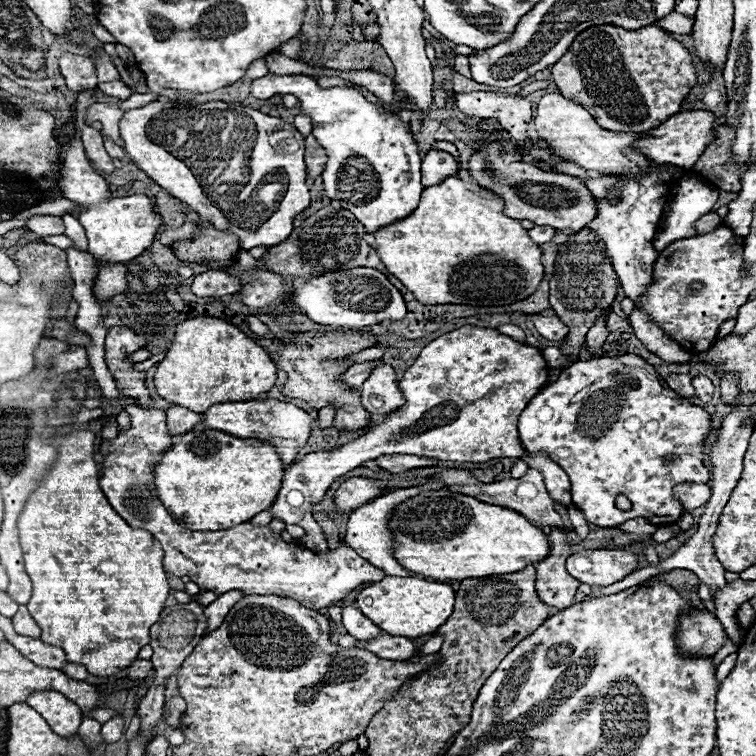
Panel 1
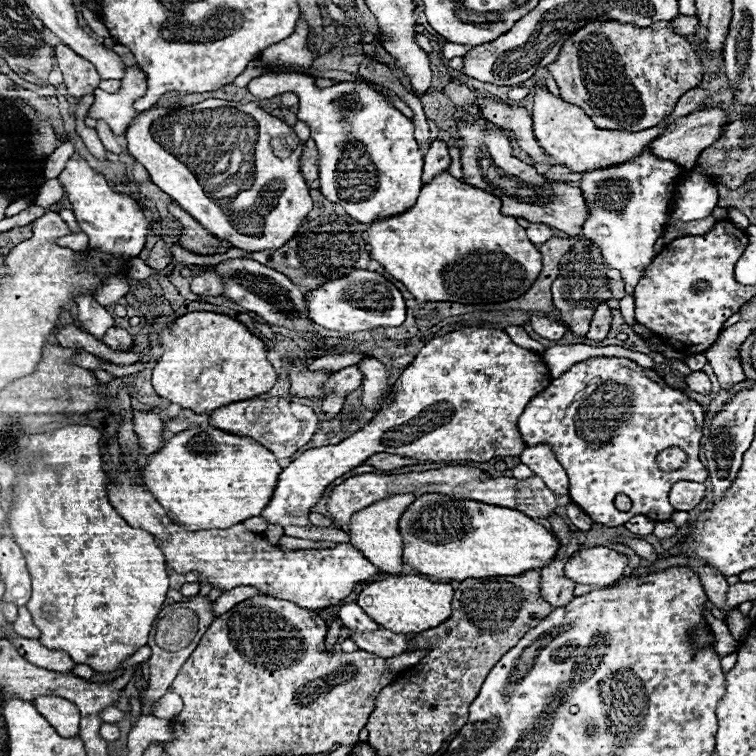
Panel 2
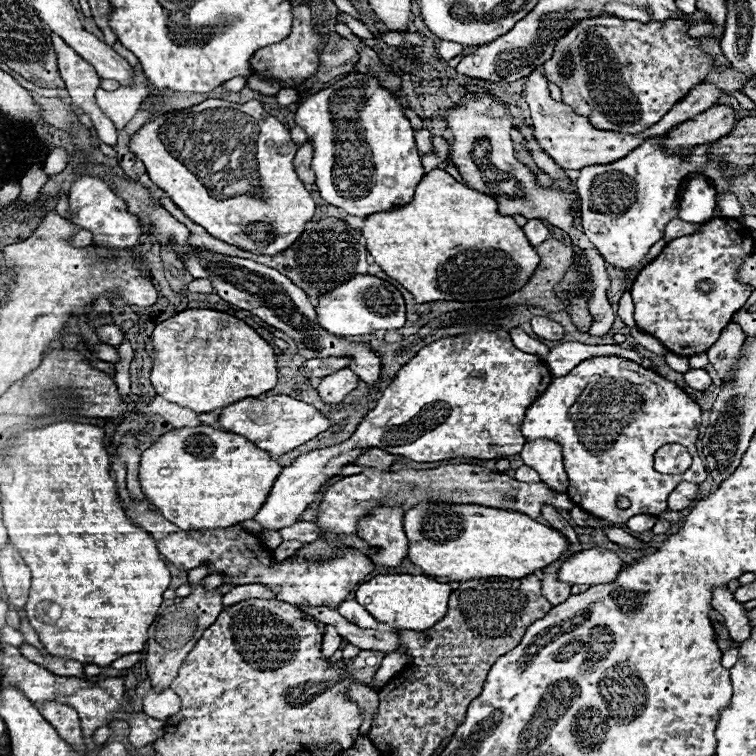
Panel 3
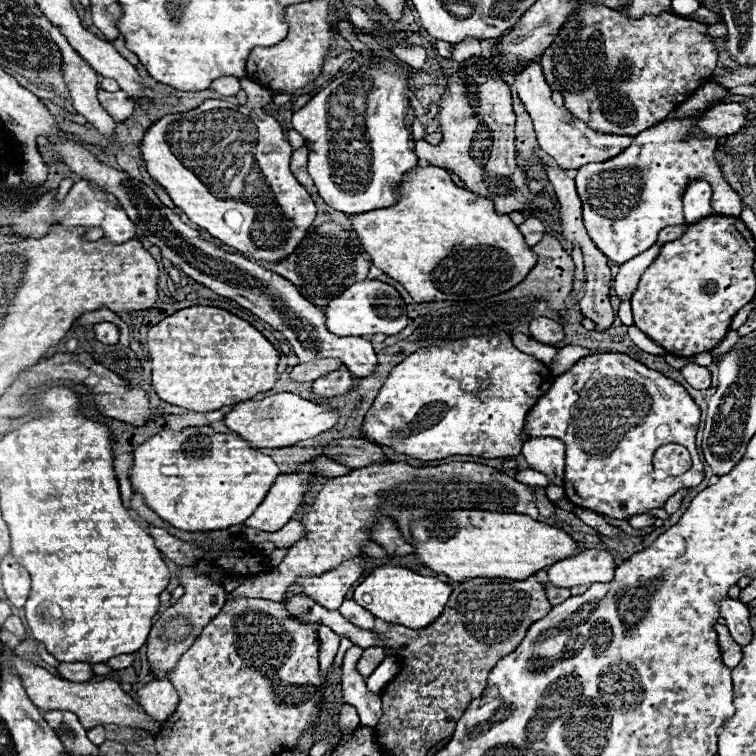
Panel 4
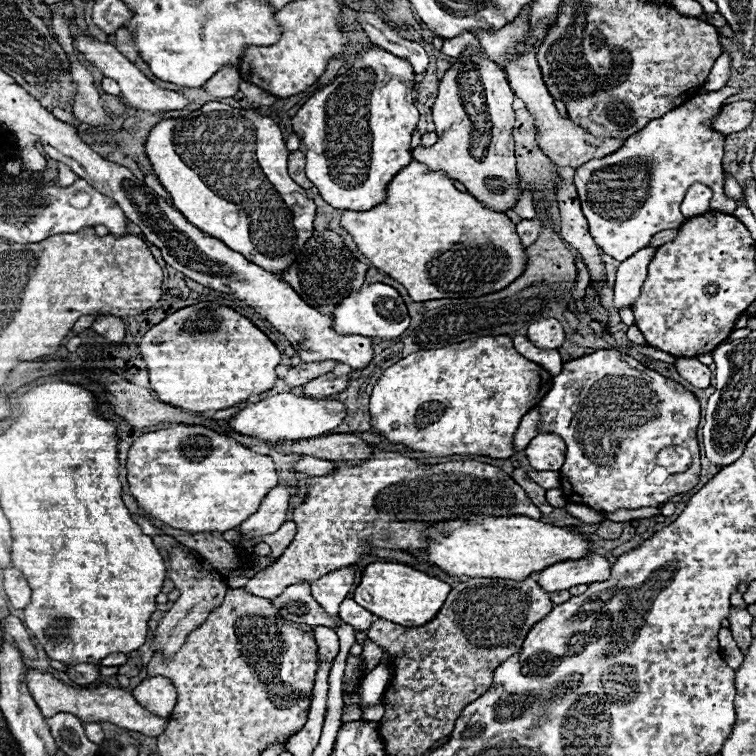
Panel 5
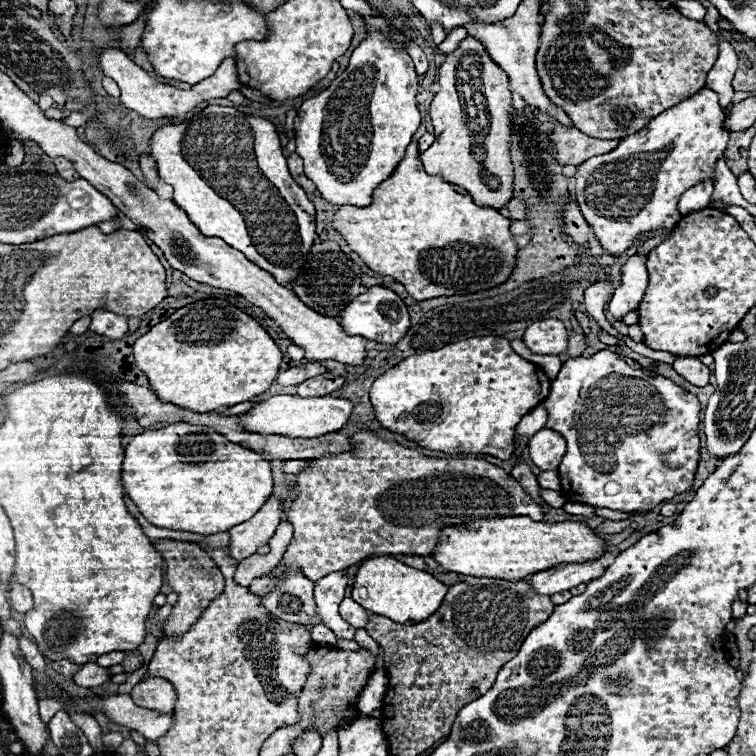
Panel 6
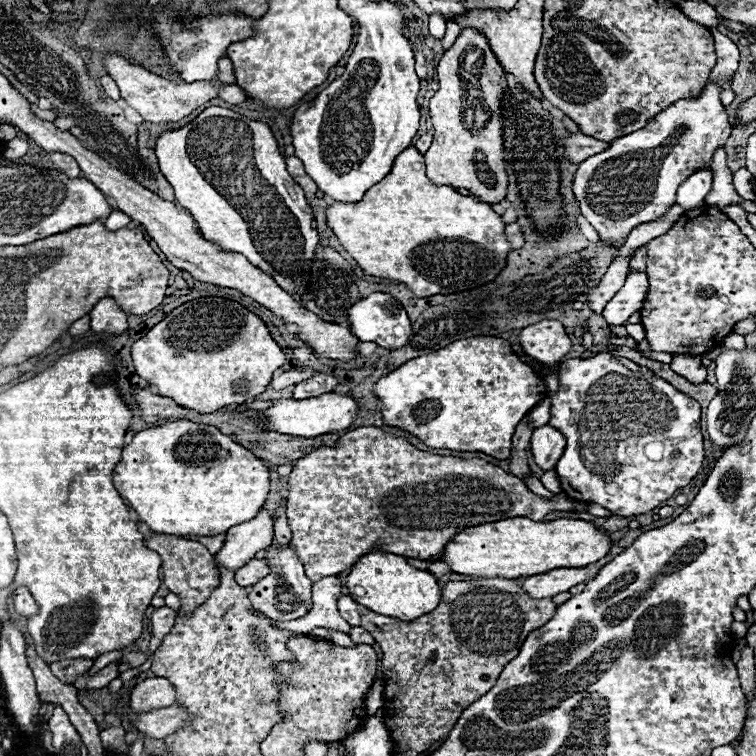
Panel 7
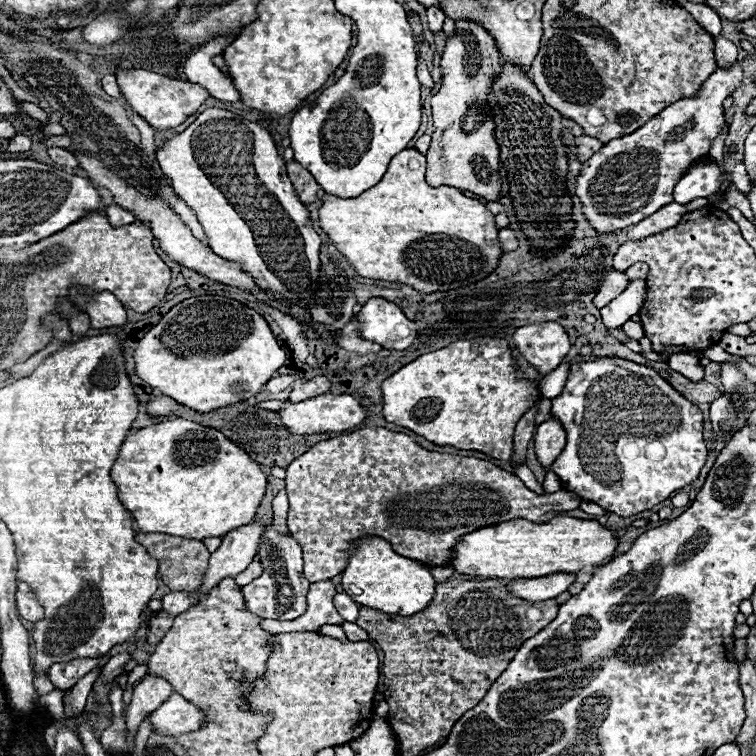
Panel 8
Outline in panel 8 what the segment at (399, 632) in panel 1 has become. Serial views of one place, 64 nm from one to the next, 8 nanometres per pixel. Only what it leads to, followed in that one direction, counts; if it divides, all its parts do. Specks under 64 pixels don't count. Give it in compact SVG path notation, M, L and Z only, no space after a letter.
M366 536L354 542L348 564L342 570L342 588L350 591L352 585L362 591L358 594L360 596L352 596L358 604L400 616L410 616L428 608L436 588L436 582L426 566L396 554L392 550L392 544L378 536Z

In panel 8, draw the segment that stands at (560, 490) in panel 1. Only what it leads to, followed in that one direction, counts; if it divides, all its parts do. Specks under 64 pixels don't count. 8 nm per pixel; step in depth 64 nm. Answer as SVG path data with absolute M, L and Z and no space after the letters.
M550 418L538 426L534 436L534 448L540 464L546 464L546 468L550 468L550 464L556 460L564 444L566 444L566 432L556 418Z

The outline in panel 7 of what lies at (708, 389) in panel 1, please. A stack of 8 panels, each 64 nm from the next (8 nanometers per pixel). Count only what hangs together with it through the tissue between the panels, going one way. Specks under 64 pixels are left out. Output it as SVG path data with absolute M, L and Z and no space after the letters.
M676 354L670 362L670 368L690 380L692 384L702 384L706 382L706 366L702 366L700 356L690 356L690 354Z

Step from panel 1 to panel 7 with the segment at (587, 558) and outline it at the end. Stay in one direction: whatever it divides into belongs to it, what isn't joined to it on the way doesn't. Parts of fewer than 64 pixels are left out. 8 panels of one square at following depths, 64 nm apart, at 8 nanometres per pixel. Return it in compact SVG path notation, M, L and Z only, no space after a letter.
M558 568L542 576L530 576L522 582L522 590L530 598L552 598L560 592L568 592L572 586L586 580L586 568Z

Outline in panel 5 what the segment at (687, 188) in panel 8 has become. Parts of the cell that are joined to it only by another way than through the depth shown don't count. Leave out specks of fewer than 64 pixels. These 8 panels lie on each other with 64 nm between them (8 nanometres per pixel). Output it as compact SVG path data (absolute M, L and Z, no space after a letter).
M694 184L684 196L684 200L680 204L680 212L686 218L708 212L710 210L710 198L712 198L712 190L706 184Z

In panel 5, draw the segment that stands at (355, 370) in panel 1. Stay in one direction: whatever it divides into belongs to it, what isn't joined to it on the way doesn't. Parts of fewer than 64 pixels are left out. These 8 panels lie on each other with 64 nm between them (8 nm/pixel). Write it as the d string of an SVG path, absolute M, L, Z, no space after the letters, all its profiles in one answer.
M322 374L308 384L304 384L304 396L334 396L348 388L348 376L336 378L334 374Z

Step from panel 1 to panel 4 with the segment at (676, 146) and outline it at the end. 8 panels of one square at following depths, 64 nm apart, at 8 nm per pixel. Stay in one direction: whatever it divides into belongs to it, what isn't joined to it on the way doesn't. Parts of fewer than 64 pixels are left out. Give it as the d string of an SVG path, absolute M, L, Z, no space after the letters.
M720 104L698 124L694 126L694 132L702 132L702 136L730 136L736 134L748 120L748 108L746 104Z

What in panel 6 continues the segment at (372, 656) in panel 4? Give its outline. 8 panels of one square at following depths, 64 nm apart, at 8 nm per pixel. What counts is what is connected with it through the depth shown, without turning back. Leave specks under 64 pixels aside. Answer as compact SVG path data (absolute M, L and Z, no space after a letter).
M362 628L362 630L356 630L356 642L360 644L360 646L366 646L366 648L370 648L370 652L374 652L374 656L378 656L378 644L366 634L366 630Z

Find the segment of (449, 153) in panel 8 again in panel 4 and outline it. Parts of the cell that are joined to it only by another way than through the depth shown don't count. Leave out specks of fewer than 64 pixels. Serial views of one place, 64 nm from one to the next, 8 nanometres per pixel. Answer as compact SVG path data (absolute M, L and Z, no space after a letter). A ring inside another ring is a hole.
M472 64L456 70L448 78L446 90L438 106L438 122L442 130L442 142L438 146L416 142L414 152L418 160L424 160L438 168L446 168L456 176L460 176L460 180L464 180L470 192L492 200L498 214L520 212L528 206L532 206L532 210L542 208L550 214L556 210L554 200L542 194L530 194L526 188L526 178L522 176L516 164L514 132L512 132L516 114L512 110L512 94L508 84L500 78L500 72L496 70L494 64L484 66ZM480 70L486 70L488 74L482 76ZM448 142L450 142L450 156L448 156Z

